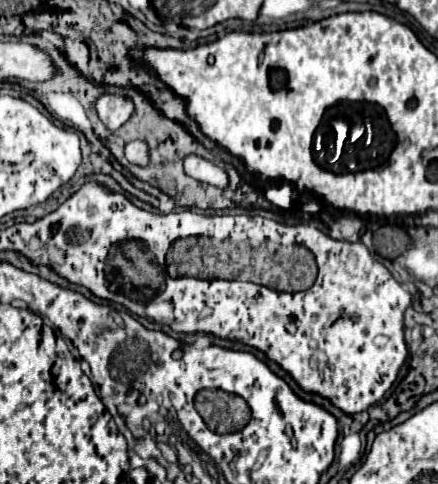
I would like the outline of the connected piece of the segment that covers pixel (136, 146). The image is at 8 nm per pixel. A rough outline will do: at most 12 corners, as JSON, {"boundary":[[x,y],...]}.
{"boundary":[[145,141],[126,144],[124,153],[132,166],[144,168],[150,162]]}

